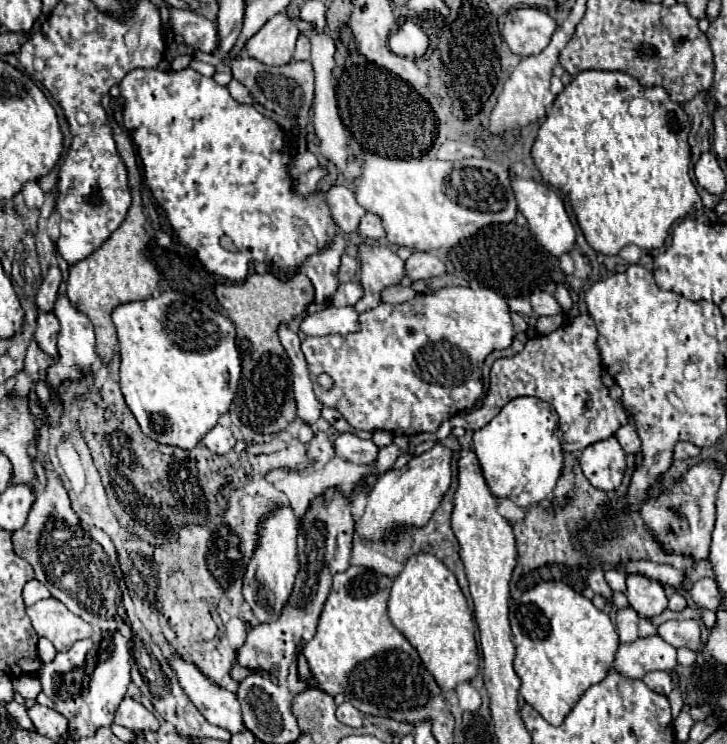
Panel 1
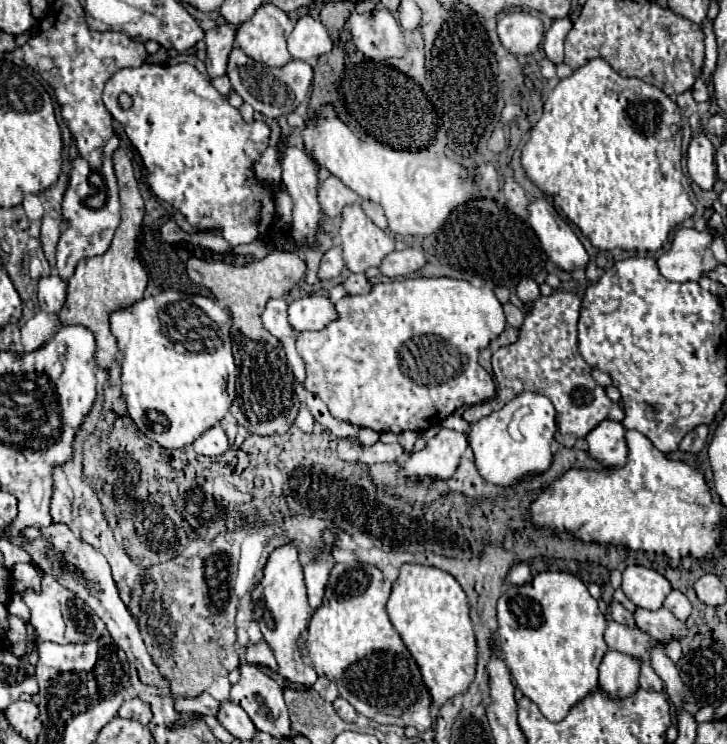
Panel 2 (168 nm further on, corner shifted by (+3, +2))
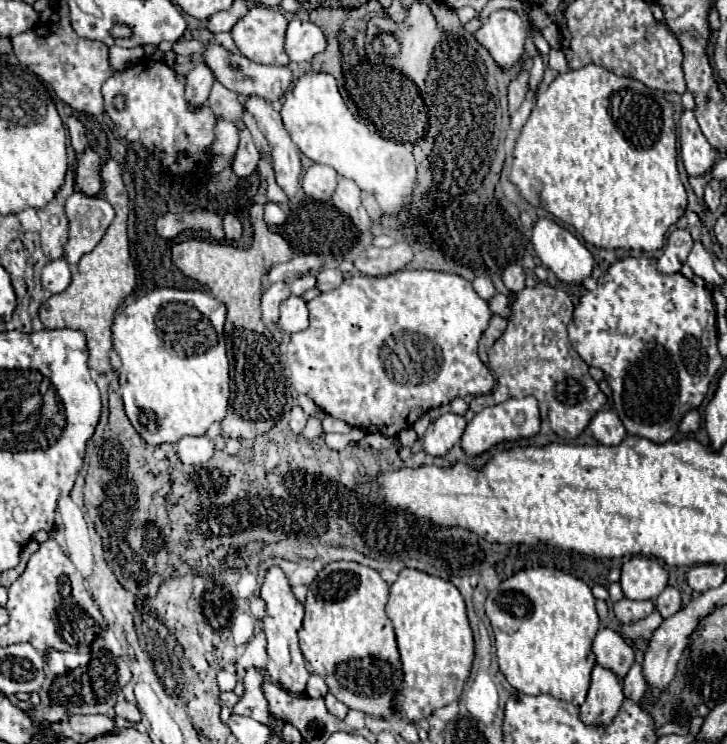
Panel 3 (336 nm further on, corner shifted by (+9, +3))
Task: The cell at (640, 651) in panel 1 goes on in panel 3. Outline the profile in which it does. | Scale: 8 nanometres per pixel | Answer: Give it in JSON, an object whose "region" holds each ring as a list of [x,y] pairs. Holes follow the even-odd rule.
{"region":[[[594,666],[588,696],[580,706],[580,720],[590,726],[608,726],[616,718],[622,702],[622,684],[616,674],[602,666]]]}

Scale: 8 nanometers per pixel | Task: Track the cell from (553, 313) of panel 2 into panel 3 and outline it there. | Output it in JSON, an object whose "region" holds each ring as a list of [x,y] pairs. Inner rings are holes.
{"region":[[[538,282],[534,288],[524,288],[516,294],[502,336],[488,350],[488,362],[494,376],[494,388],[488,394],[474,396],[470,410],[480,412],[486,406],[500,404],[508,398],[534,396],[548,406],[550,428],[566,440],[576,438],[592,420],[596,412],[606,408],[608,398],[598,388],[596,380],[588,374],[588,364],[570,346],[568,322],[572,320],[574,304],[560,288]]]}

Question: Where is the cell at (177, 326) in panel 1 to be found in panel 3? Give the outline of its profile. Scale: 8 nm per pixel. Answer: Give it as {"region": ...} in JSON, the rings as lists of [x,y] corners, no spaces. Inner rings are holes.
{"region":[[[155,288],[122,306],[112,324],[114,350],[122,358],[120,388],[126,414],[136,432],[152,446],[178,442],[184,434],[204,436],[214,422],[226,416],[230,396],[229,362],[224,342],[226,308],[220,300],[198,290]]]}

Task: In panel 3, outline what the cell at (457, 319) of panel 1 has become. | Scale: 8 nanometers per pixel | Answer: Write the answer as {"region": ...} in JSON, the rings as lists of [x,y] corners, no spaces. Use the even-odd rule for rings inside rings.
{"region":[[[398,270],[388,276],[364,276],[364,274],[350,276],[350,278],[344,278],[344,282],[338,288],[334,288],[330,292],[322,292],[316,298],[312,298],[308,302],[308,312],[310,312],[310,326],[302,332],[292,334],[290,342],[286,346],[290,380],[300,394],[306,394],[308,398],[312,398],[326,414],[330,414],[338,420],[344,420],[346,424],[360,428],[362,432],[380,432],[380,434],[392,438],[400,430],[410,428],[430,408],[448,404],[454,398],[488,394],[492,390],[494,378],[492,378],[490,370],[484,366],[484,362],[478,358],[478,352],[476,352],[478,340],[480,340],[482,332],[488,328],[488,320],[490,320],[492,312],[488,308],[488,302],[482,300],[474,292],[472,284],[458,274],[444,274],[444,272],[434,272],[434,270]]]}

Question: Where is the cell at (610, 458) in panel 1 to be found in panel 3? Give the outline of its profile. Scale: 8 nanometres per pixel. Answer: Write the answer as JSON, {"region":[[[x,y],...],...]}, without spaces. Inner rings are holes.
{"region":[[[602,410],[602,412],[598,412],[598,414],[590,420],[590,430],[592,430],[594,438],[596,438],[600,444],[606,444],[606,446],[616,446],[616,444],[620,444],[620,440],[624,440],[624,436],[626,436],[626,430],[624,430],[620,418],[618,418],[616,412],[612,412],[612,410]]]}

